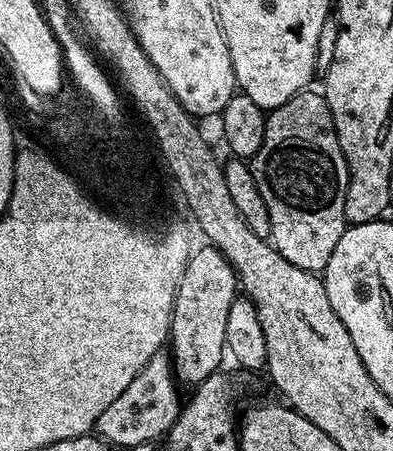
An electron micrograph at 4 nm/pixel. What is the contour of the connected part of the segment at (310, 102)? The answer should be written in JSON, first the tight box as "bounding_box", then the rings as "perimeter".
{"bounding_box":[249,88,347,272],"perimeter":[[[308,88],[267,114],[265,140],[249,165],[269,208],[269,241],[289,264],[321,272],[337,248],[345,227],[347,165],[337,140],[333,116],[322,93]]]}

